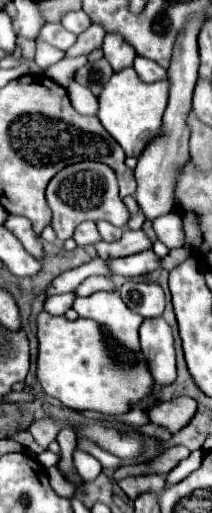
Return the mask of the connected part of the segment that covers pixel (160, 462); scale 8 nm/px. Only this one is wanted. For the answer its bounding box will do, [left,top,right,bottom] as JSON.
[113,446,189,482]

